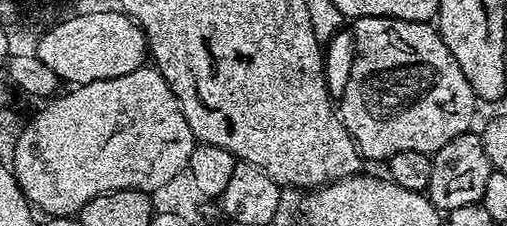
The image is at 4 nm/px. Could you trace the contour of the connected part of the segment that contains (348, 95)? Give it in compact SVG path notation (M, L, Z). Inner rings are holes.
M357 18L351 23L350 31L355 38L355 54L345 91L338 97L338 113L342 124L350 132L350 136L356 142L356 147L360 149L361 155L365 159L387 160L390 156L394 156L394 152L422 152L433 155L446 144L450 144L450 140L454 140L454 136L469 133L473 129L472 117L476 114L478 99L470 88L470 80L466 80L466 76L462 76L462 68L458 68L458 60L454 60L450 48L446 48L439 29L435 25L394 18Z

